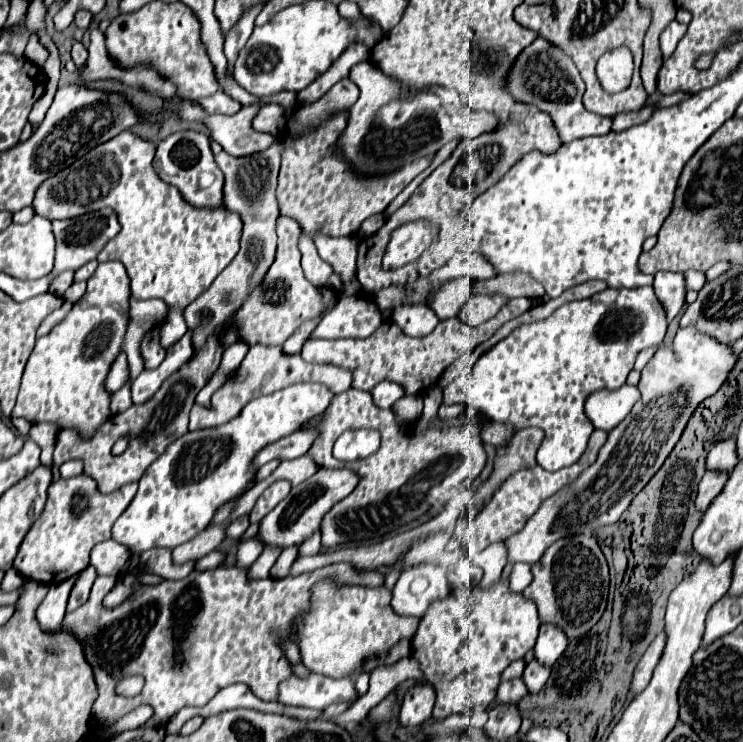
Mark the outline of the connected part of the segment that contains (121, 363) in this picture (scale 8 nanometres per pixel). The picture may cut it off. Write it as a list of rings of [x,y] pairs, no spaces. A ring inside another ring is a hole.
[[[119,354],[115,364],[111,366],[111,372],[107,374],[107,380],[103,382],[103,388],[107,388],[107,392],[115,392],[125,382],[127,382],[127,360],[125,360],[125,354]]]

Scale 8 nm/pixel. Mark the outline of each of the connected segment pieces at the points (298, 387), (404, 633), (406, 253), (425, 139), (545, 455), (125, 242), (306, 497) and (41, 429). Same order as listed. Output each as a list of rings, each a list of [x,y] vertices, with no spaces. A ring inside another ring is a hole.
[[[293,384],[251,400],[239,416],[227,424],[187,432],[177,438],[141,476],[139,490],[115,522],[111,538],[131,548],[135,558],[151,548],[175,548],[191,540],[199,530],[209,526],[223,504],[243,496],[255,486],[255,454],[267,444],[299,430],[305,420],[323,414],[331,400],[333,392],[323,384]]]
[[[319,580],[311,590],[309,610],[293,620],[301,664],[329,678],[351,676],[369,656],[385,654],[403,638],[411,638],[419,626],[415,616],[399,616],[391,608],[391,590],[339,586],[335,580]]]
[[[425,220],[403,224],[391,236],[383,258],[383,268],[399,268],[417,260],[431,246],[433,236],[435,230]]]
[[[369,62],[355,64],[351,68],[349,78],[359,86],[361,94],[359,94],[359,100],[349,110],[349,124],[339,140],[339,146],[343,148],[345,158],[361,174],[373,176],[373,174],[393,172],[395,168],[401,168],[403,164],[413,162],[419,156],[437,152],[441,146],[445,146],[453,138],[473,139],[481,136],[483,132],[493,132],[495,128],[499,128],[499,118],[495,114],[470,110],[455,90],[431,86],[431,88],[423,88],[419,92],[401,92],[399,80],[383,74],[379,68],[375,68]]]
[[[653,286],[631,288],[631,290],[607,288],[591,298],[563,304],[547,320],[531,322],[513,330],[505,340],[501,340],[497,346],[493,346],[477,360],[469,376],[455,378],[443,390],[443,404],[445,400],[453,400],[447,404],[475,406],[489,420],[507,422],[517,430],[527,426],[541,428],[545,437],[536,454],[537,464],[549,472],[561,470],[565,466],[575,464],[581,458],[587,440],[593,432],[593,426],[583,412],[587,396],[597,390],[621,388],[627,380],[627,374],[633,370],[637,354],[643,348],[659,346],[663,342],[667,326],[669,324],[665,318],[665,310],[653,292]]]
[[[121,132],[113,140],[87,152],[69,168],[47,178],[45,184],[41,184],[35,192],[33,210],[37,216],[43,216],[47,220],[67,220],[101,208],[113,208],[117,212],[123,228],[115,236],[115,240],[111,240],[99,252],[97,260],[99,262],[119,260],[129,270],[131,280],[129,288],[133,298],[165,300],[165,304],[169,306],[169,314],[161,328],[161,346],[169,348],[187,332],[187,324],[183,320],[185,304],[191,304],[201,292],[205,292],[239,250],[241,220],[237,212],[229,212],[227,208],[197,208],[185,202],[177,188],[165,184],[157,176],[157,172],[153,170],[153,156],[155,156],[155,144],[151,140],[145,140],[133,132]]]
[[[319,468],[309,480],[301,482],[299,486],[293,486],[289,496],[285,500],[281,500],[263,520],[261,520],[261,528],[259,528],[259,536],[263,538],[265,544],[275,544],[281,548],[293,546],[293,544],[301,544],[307,536],[311,536],[315,530],[319,530],[319,524],[323,520],[323,516],[331,510],[331,506],[335,506],[339,500],[347,498],[355,486],[359,484],[359,478],[353,470],[347,468]]]
[[[35,424],[31,426],[29,438],[37,442],[37,446],[41,448],[41,464],[51,466],[53,464],[53,450],[55,450],[55,442],[57,442],[57,434],[59,434],[59,426],[57,424]]]

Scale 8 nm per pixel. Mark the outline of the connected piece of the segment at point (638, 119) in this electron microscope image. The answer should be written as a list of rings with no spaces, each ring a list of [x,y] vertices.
[[[647,104],[645,108],[641,108],[641,110],[637,110],[637,112],[621,112],[621,114],[617,114],[617,116],[613,118],[611,130],[613,130],[613,132],[623,132],[623,130],[635,126],[635,124],[645,122],[653,112],[655,112],[655,108],[649,106],[649,104]]]

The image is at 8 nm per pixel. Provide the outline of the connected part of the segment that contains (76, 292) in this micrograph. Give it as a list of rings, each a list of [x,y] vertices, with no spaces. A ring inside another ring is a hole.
[[[73,282],[73,284],[67,288],[67,292],[63,294],[63,298],[69,300],[69,302],[77,302],[83,294],[85,294],[85,282]]]

